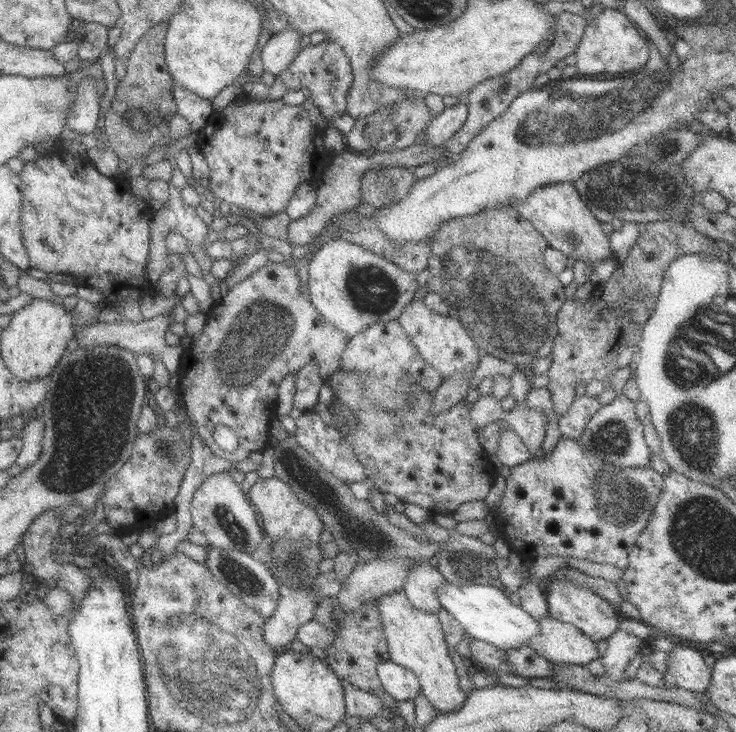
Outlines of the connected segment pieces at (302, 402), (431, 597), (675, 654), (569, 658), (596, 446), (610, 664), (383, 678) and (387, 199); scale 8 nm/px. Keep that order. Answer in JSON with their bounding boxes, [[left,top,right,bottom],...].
[[293,364,324,412],[404,561,446,613],[667,640,712,692],[527,616,598,665],[578,393,654,468],[601,629,644,681],[377,660,422,707],[361,164,417,209]]

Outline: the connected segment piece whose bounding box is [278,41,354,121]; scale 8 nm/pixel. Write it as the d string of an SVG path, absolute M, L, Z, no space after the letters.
M323 41L316 44L316 46L306 46L296 56L296 59L290 63L290 66L279 74L278 78L289 90L309 88L309 99L314 102L314 105L318 106L320 113L326 119L332 121L334 118L346 114L347 96L354 76L351 62L338 44Z

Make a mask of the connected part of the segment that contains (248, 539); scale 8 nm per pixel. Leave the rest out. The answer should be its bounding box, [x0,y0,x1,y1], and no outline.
[192,472,267,553]

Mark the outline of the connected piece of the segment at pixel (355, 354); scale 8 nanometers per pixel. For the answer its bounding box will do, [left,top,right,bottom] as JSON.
[340,320,443,414]

